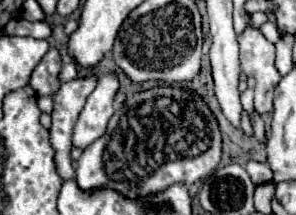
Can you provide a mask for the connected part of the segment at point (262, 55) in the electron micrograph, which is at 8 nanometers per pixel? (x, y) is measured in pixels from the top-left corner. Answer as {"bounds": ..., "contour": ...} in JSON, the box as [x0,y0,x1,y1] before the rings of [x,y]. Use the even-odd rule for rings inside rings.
{"bounds":[238,26,280,114],"contour":[[[250,26],[238,36],[238,44],[244,74],[256,78],[254,110],[258,114],[272,112],[272,94],[280,82],[280,74],[274,66],[274,44],[270,44],[260,30]]]}

